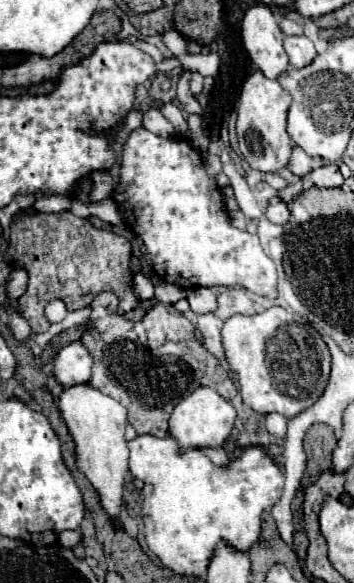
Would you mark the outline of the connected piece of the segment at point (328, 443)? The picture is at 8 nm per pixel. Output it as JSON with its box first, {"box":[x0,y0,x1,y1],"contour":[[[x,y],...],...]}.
{"box":[305,428,337,482],"contour":[[[309,428],[305,436],[305,448],[307,448],[307,474],[311,482],[315,478],[331,468],[331,452],[337,446],[337,438],[331,428]]]}

